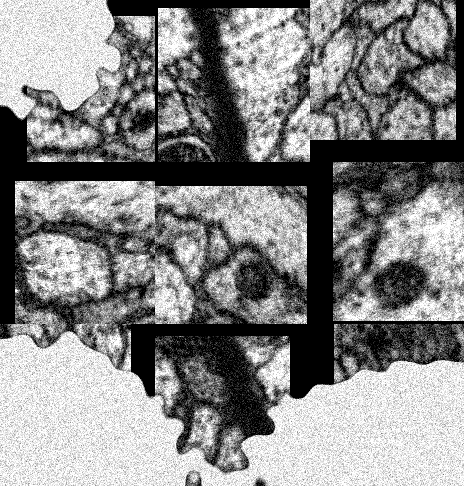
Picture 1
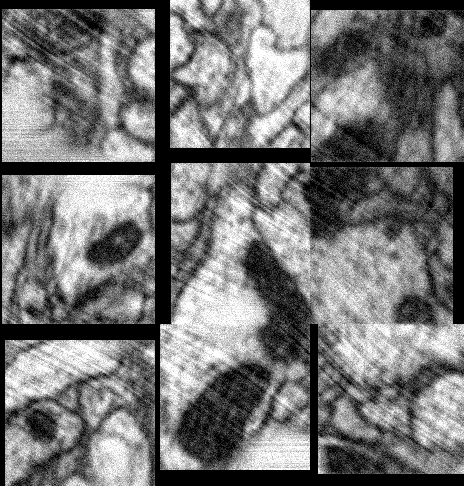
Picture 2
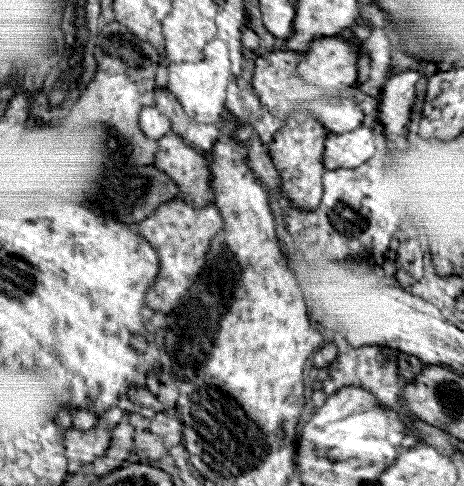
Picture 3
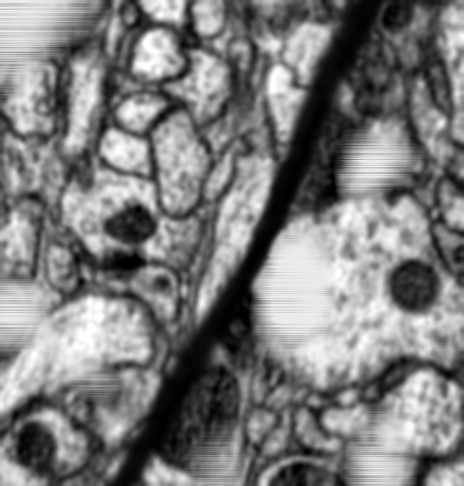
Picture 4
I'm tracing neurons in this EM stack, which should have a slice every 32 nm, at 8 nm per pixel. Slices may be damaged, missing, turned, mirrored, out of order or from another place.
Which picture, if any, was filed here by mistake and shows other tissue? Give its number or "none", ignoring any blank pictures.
none

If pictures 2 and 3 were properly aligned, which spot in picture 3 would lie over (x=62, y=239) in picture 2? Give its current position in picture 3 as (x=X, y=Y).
(x=393, y=211)

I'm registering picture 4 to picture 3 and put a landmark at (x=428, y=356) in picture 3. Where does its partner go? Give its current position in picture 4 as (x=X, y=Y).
(x=53, y=391)

